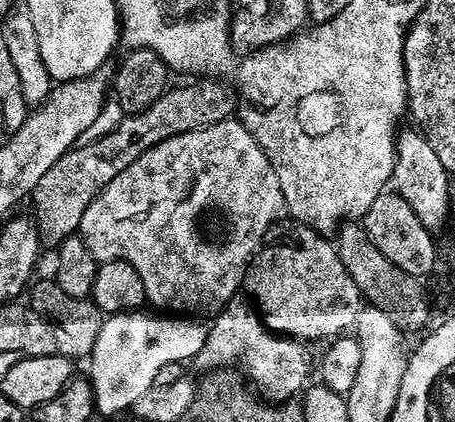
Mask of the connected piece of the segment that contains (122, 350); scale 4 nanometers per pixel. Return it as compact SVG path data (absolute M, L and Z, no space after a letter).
M131 311L116 314L107 318L98 337L94 354L90 358L93 365L90 380L94 386L94 395L98 401L104 399L124 399L126 403L133 403L142 399L150 389L154 388L154 381L160 370L170 364L185 364L193 362L207 343L210 328L207 324L196 323L194 319L184 317L165 317L144 314L144 311Z

